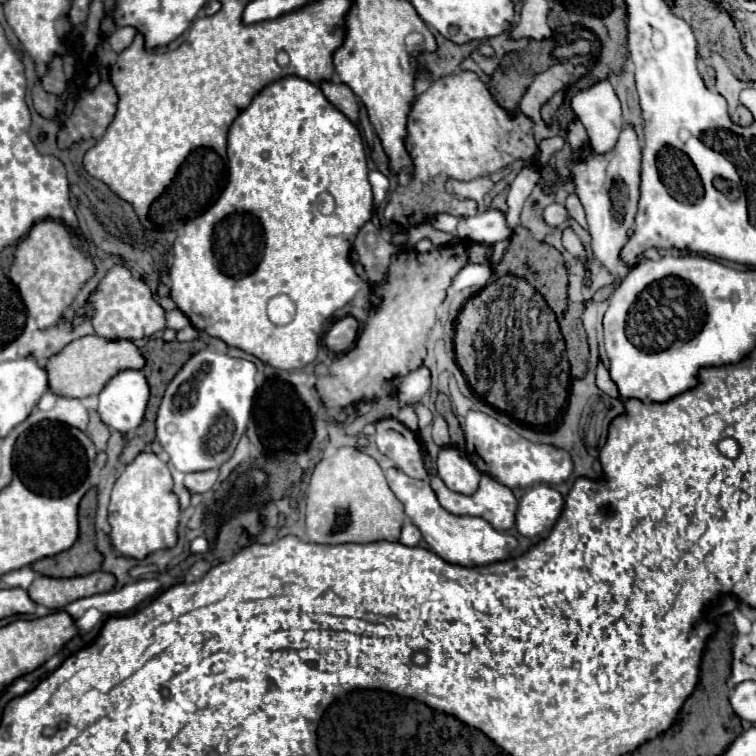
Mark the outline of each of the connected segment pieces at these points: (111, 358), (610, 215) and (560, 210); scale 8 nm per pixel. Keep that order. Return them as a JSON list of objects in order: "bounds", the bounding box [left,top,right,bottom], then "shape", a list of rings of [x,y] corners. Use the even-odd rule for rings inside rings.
[{"bounds":[45,336,145,398],"shape":[[[83,336],[63,348],[61,354],[53,356],[45,366],[49,372],[49,388],[61,396],[85,398],[99,394],[103,386],[123,370],[141,370],[145,358],[133,340],[107,340],[101,336]]]},{"bounds":[569,126,641,278],"shape":[[[625,126],[617,146],[607,154],[589,154],[587,160],[569,162],[577,196],[587,214],[587,232],[591,236],[593,256],[613,274],[623,278],[629,266],[621,262],[619,254],[627,242],[627,230],[635,222],[639,202],[639,170],[641,170],[641,146],[633,126]]]},{"bounds":[543,202,567,228],"shape":[[[557,202],[549,204],[549,206],[543,210],[543,220],[545,220],[545,224],[551,226],[551,228],[561,226],[561,224],[565,222],[565,218],[567,218],[567,210],[565,210],[565,206],[561,206],[561,204],[557,204]]]}]

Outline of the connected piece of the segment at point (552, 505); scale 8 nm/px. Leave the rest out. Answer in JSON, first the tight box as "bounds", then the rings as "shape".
{"bounds":[517,486,563,538],"shape":[[[533,486],[525,490],[517,506],[517,530],[533,538],[551,530],[563,510],[563,496],[553,486]]]}

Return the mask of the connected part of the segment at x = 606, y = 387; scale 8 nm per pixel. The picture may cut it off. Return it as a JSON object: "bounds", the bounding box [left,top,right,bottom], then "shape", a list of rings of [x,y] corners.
{"bounds":[596,360,621,398],"shape":[[[600,360],[596,366],[596,385],[599,386],[605,394],[615,396],[615,398],[621,398],[621,396],[619,396],[619,390],[617,390],[617,384],[609,378],[609,372],[607,372],[607,368],[603,366]]]}

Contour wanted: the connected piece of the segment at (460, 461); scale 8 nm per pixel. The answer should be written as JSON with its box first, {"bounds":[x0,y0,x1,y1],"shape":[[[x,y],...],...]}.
{"bounds":[435,448,481,496],"shape":[[[441,448],[435,470],[453,492],[469,496],[479,486],[481,472],[467,458],[461,458],[455,448]]]}

